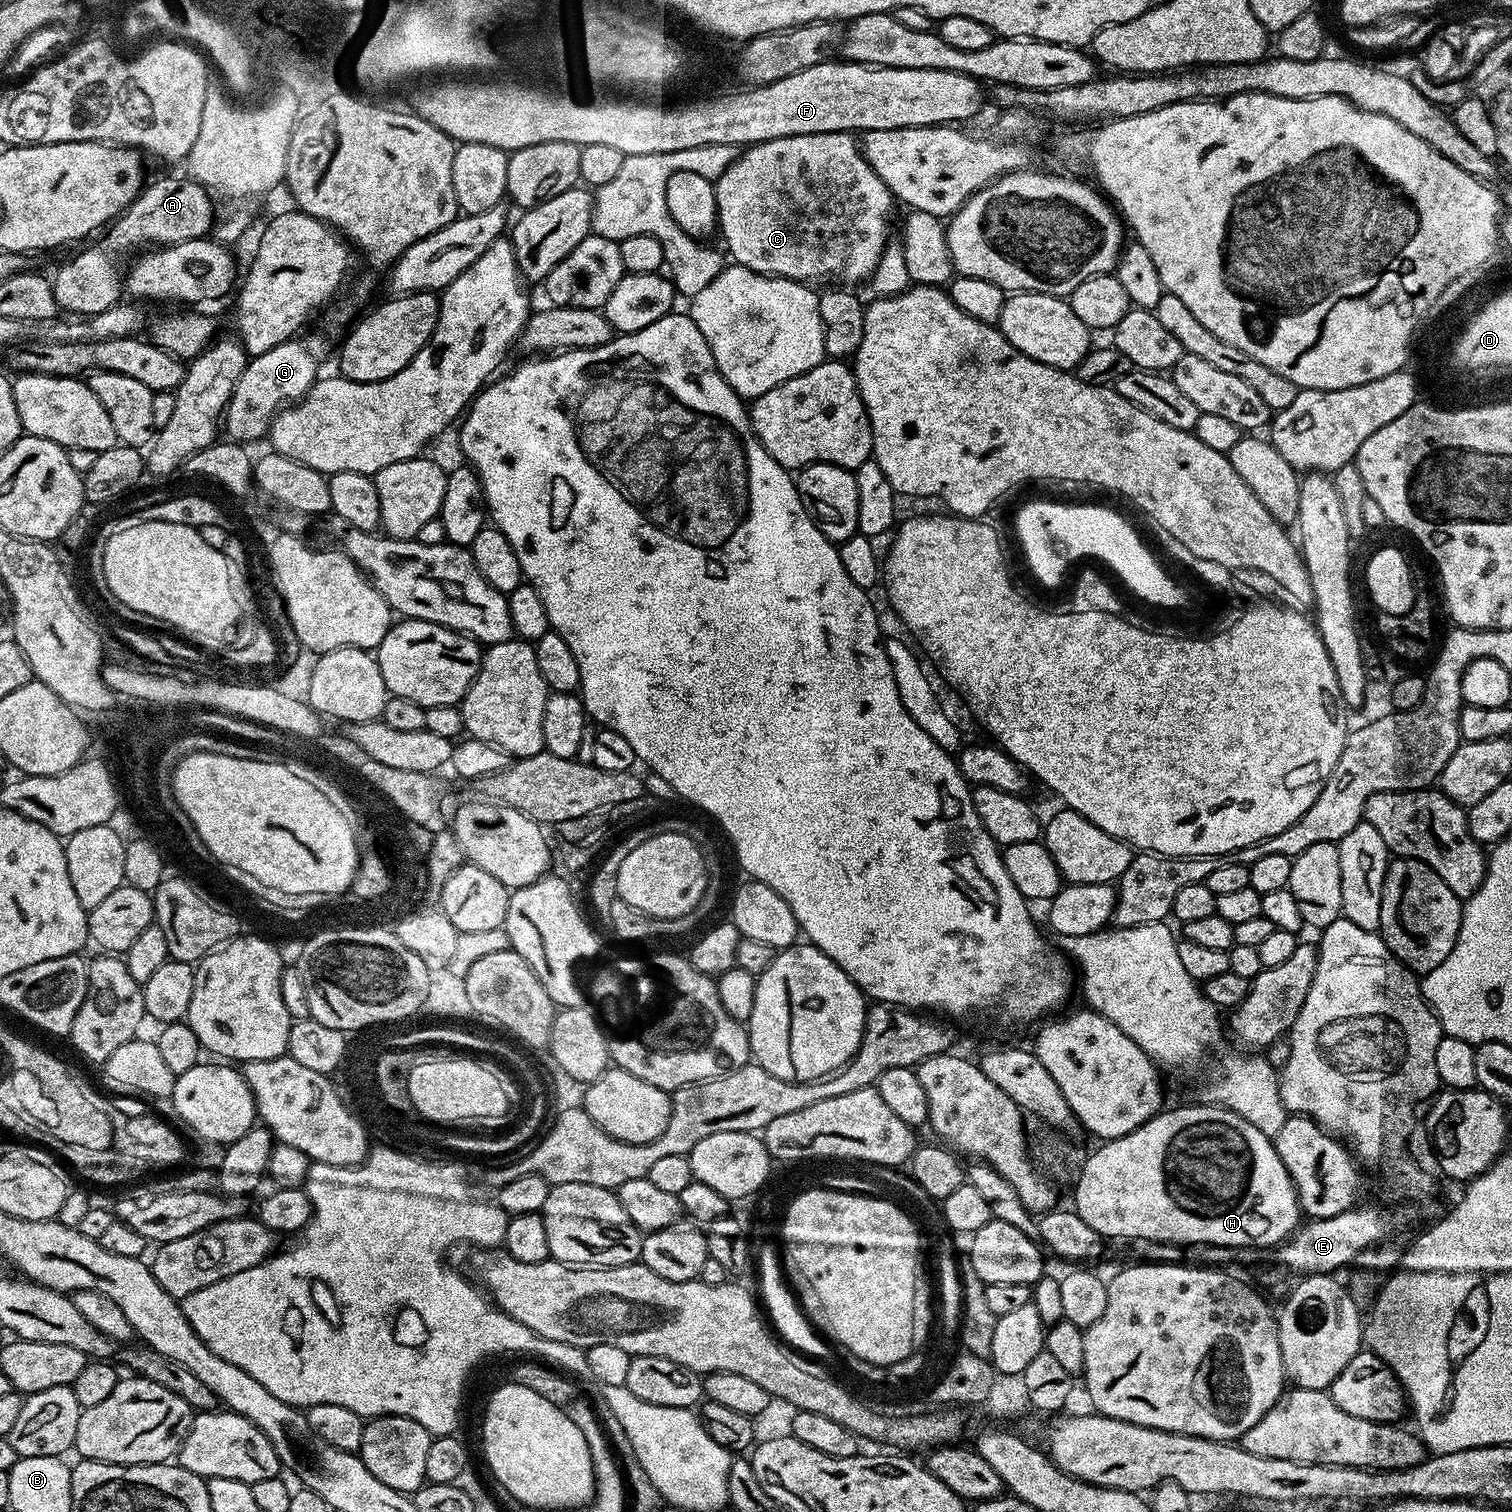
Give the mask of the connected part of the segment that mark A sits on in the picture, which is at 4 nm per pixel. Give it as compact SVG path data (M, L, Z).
M164 176L161 180L156 180L151 184L152 181L141 191L136 200L125 208L122 215L116 217L111 224L107 225L106 231L99 237L101 240L97 244L92 244L89 248L82 249L77 256L70 257L57 270L56 276L53 275L51 277L54 298L64 312L66 310L72 312L68 314L87 318L89 316L96 316L102 310L106 310L110 306L117 304L122 296L122 268L119 268L119 264L127 252L133 251L132 253L135 253L145 246L167 246L169 244L181 244L187 240L199 240L207 237L213 231L213 197L210 195L209 190L202 184L191 178L175 180L172 176Z

